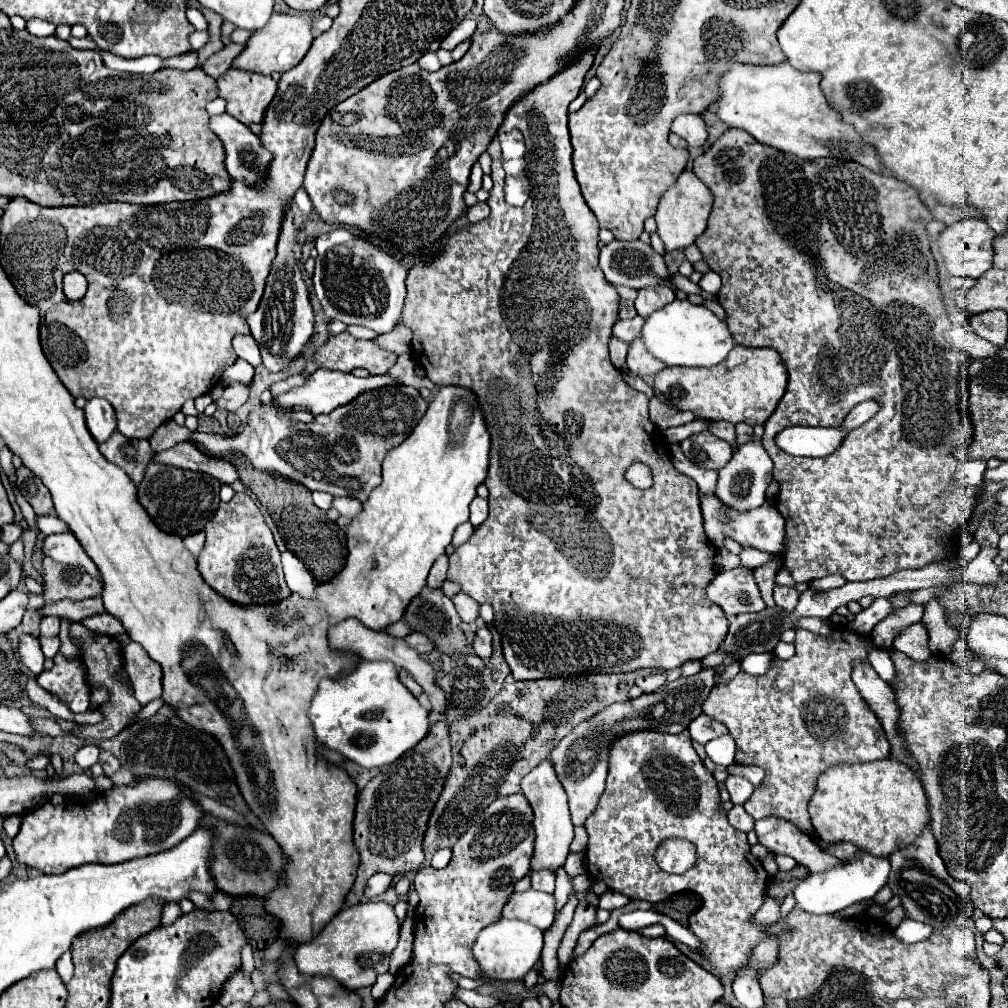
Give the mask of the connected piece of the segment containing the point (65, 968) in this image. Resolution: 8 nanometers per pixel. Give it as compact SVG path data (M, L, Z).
M65 952L59 960L57 960L57 964L55 964L55 970L59 972L59 976L63 976L61 980L67 984L69 980L71 980L71 976L73 976L73 962L71 962L71 952Z

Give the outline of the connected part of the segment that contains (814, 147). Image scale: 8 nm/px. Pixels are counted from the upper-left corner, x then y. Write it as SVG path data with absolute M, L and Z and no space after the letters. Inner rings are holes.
M733 62L719 78L715 114L729 128L745 130L757 142L791 152L803 160L833 156L859 162L873 172L885 172L873 152L873 146L863 144L857 132L853 132L853 128L845 124L827 104L819 80L821 74L799 72L789 62L769 66Z

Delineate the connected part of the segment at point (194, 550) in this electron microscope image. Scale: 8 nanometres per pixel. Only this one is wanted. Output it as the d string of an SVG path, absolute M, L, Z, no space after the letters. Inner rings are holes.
M197 532L197 534L193 534L193 536L187 536L187 538L183 538L183 542L185 542L185 548L197 558L199 556L199 552L203 550L203 544L205 544L205 534L203 532Z

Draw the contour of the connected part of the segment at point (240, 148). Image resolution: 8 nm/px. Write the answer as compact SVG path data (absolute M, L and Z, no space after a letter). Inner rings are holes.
M229 114L211 116L209 128L223 142L225 168L231 178L255 184L265 176L265 168L273 156L263 148L259 136Z

